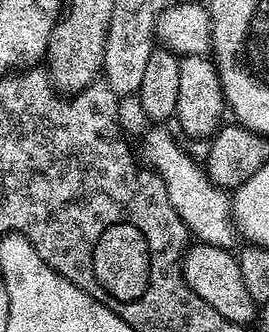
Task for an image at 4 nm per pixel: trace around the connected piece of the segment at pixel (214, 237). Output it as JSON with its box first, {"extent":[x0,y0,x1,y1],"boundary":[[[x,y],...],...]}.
{"extent":[139,125,235,248],"boundary":[[[149,125],[141,139],[139,155],[152,170],[160,175],[167,185],[167,197],[175,211],[189,227],[190,232],[200,242],[210,243],[216,247],[232,248],[233,235],[235,239],[235,224],[231,214],[231,199],[217,184],[209,180],[205,168],[197,163],[173,140],[173,135],[165,125]]]}

